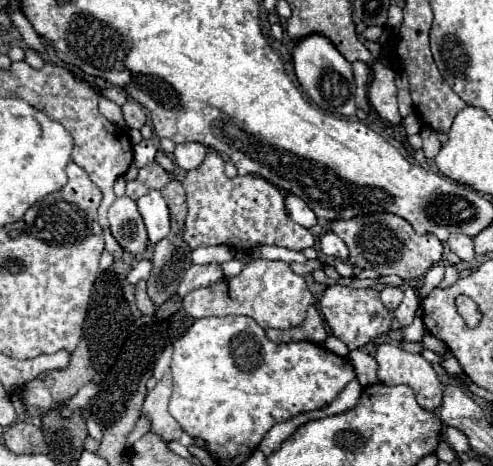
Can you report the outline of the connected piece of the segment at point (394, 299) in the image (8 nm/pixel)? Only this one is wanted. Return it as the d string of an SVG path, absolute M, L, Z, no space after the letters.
M388 285L388 287L382 289L382 303L384 303L390 311L394 311L394 309L400 305L402 297L404 297L402 287L390 287L390 285Z

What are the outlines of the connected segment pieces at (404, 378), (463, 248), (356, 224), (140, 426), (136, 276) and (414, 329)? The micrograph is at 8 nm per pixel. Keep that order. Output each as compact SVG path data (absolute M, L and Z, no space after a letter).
M384 343L378 347L376 351L376 361L378 361L378 379L384 385L408 385L412 387L412 391L416 393L418 405L428 409L428 411L436 411L442 405L442 383L434 371L434 367L420 355L420 353L408 353L398 345L390 345Z
M454 233L454 235L448 239L448 247L450 247L462 261L472 261L472 259L474 259L474 245L472 245L472 239L470 239L468 235Z
M392 213L358 215L348 221L334 221L332 231L348 245L348 263L358 269L374 269L378 275L400 275L404 281L422 277L442 259L442 243L434 235L418 235L408 221Z
M141 416L137 421L134 430L127 437L127 446L131 447L138 439L148 433L150 426L151 424L149 419L145 416Z
M142 259L136 263L136 267L130 271L128 275L128 281L130 283L138 283L142 279L148 279L150 277L150 271L152 271L152 261L150 259Z
M416 317L414 323L408 325L408 327L404 327L402 331L404 331L404 341L420 343L420 341L422 341L422 333L424 333L424 323L422 323L422 319Z

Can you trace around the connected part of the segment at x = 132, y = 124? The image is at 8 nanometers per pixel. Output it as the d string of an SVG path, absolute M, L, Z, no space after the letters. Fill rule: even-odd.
M126 101L122 105L122 113L124 113L124 121L126 121L126 127L128 129L142 129L144 127L146 115L144 115L144 109L142 109L140 103Z

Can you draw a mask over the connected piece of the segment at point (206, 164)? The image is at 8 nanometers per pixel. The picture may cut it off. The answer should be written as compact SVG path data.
M210 151L202 165L198 169L192 169L182 179L184 191L186 191L186 203L188 203L188 217L186 217L186 229L184 229L184 241L190 245L190 249L204 247L204 245L228 245L232 249L254 249L258 245L278 245L292 251L302 251L306 247L314 245L314 237L310 229L294 223L284 207L284 195L278 191L272 183L268 183L262 177L234 177L228 179L224 175L224 159Z

